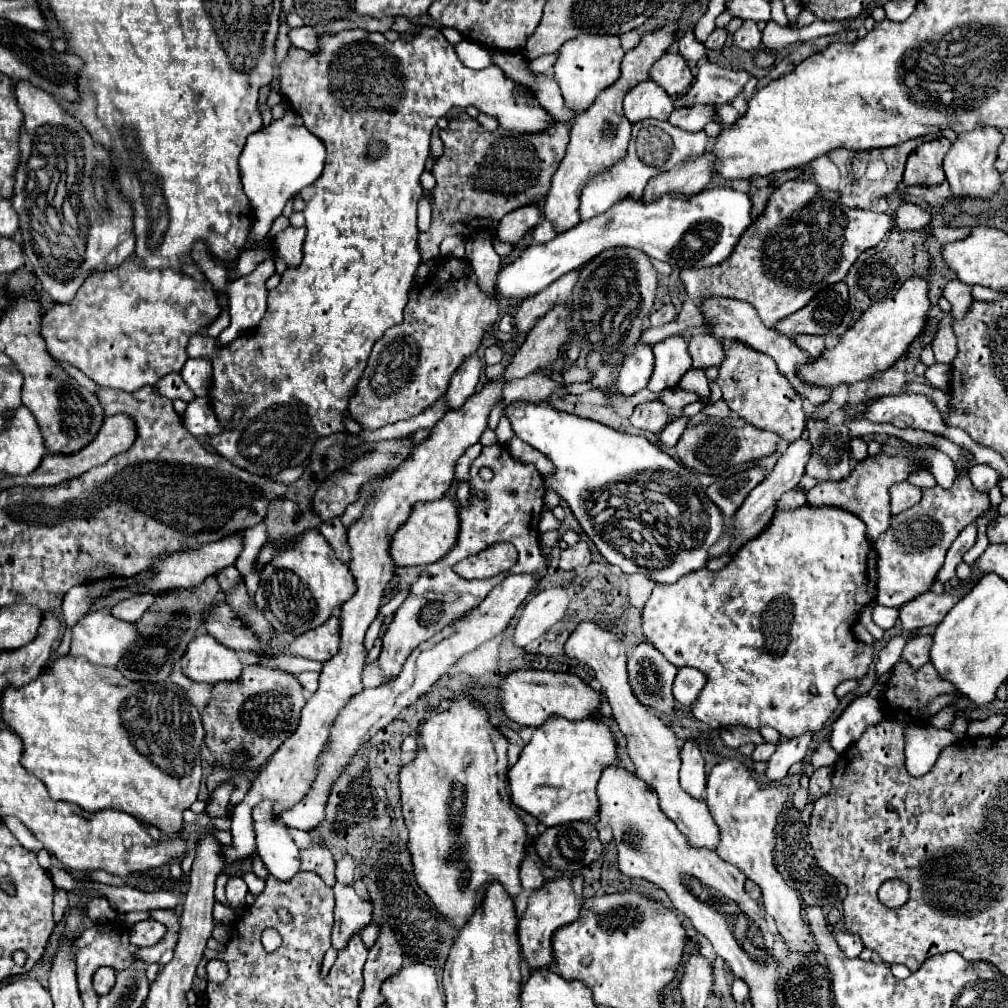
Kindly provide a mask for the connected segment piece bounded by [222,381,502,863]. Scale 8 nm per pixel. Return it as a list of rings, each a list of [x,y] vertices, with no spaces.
[[[494,381],[488,383],[480,393],[474,393],[468,397],[466,405],[462,409],[450,409],[430,431],[430,439],[426,439],[422,445],[414,447],[414,457],[404,461],[398,471],[394,471],[378,489],[374,495],[374,501],[366,505],[362,517],[348,527],[348,543],[352,547],[352,561],[350,561],[350,573],[356,579],[356,593],[352,599],[348,599],[340,607],[340,621],[342,621],[342,649],[338,655],[334,655],[330,661],[324,663],[324,671],[320,673],[318,691],[306,701],[302,709],[302,719],[296,729],[296,733],[286,739],[286,743],[280,745],[280,749],[272,755],[266,767],[260,769],[258,777],[254,779],[252,787],[248,789],[246,797],[234,807],[232,819],[232,843],[228,847],[222,847],[222,855],[226,863],[236,863],[250,859],[256,851],[256,837],[254,837],[254,819],[252,809],[262,803],[264,799],[274,801],[274,815],[280,817],[282,809],[288,805],[298,803],[310,789],[314,777],[316,777],[316,759],[322,753],[330,727],[336,721],[338,713],[344,709],[344,705],[362,691],[362,667],[366,659],[366,649],[362,645],[364,635],[370,627],[370,623],[376,619],[380,609],[380,599],[384,593],[386,583],[394,575],[394,561],[390,557],[390,541],[394,533],[406,523],[416,503],[428,503],[438,501],[444,497],[444,493],[450,489],[450,481],[454,477],[454,465],[464,455],[464,451],[478,443],[480,435],[488,427],[488,415],[502,399],[502,383]]]

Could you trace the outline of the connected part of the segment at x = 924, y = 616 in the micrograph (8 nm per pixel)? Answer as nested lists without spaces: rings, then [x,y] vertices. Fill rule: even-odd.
[[[974,565],[970,577],[960,581],[950,591],[946,591],[942,595],[928,591],[928,593],[916,597],[914,601],[906,603],[904,607],[900,607],[902,627],[908,631],[914,631],[914,629],[938,625],[946,617],[946,613],[968,593],[968,589],[972,589],[980,581],[980,577],[982,577],[982,573],[978,573],[978,567]]]

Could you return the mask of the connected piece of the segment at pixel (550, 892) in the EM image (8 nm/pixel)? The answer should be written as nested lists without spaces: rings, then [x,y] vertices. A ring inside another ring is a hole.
[[[572,875],[572,877],[562,877],[556,881],[550,881],[542,885],[542,889],[532,891],[528,899],[528,909],[524,917],[518,921],[518,941],[522,947],[522,957],[528,963],[528,969],[550,969],[554,955],[552,955],[552,935],[570,923],[578,919],[578,913],[582,909],[584,897],[582,897],[582,877]]]

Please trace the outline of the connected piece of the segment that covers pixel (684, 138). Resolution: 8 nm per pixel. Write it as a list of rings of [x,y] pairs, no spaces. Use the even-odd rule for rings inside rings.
[[[648,119],[648,121],[642,121],[642,123],[636,123],[632,127],[632,131],[640,131],[642,125],[658,125],[660,129],[664,129],[670,137],[672,137],[672,151],[670,151],[670,157],[668,161],[664,163],[664,169],[670,169],[678,163],[682,163],[686,157],[692,157],[692,155],[702,155],[706,151],[706,141],[708,141],[708,135],[704,131],[698,131],[698,133],[688,133],[688,131],[682,131],[674,125],[670,125],[668,121],[654,121],[654,119]]]

